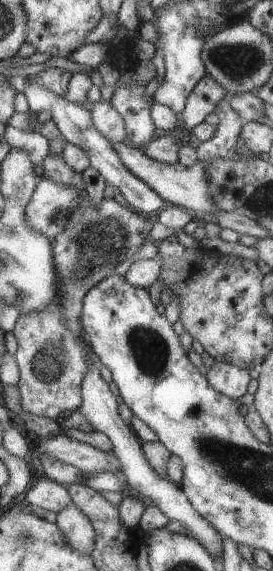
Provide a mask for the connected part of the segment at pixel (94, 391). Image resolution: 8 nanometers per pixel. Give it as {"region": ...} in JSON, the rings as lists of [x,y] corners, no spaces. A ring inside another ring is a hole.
{"region":[[[93,351],[88,356],[88,360],[92,363],[92,367],[86,373],[82,383],[82,404],[79,411],[83,413],[83,417],[86,420],[89,420],[89,423],[91,423],[95,430],[109,436],[114,447],[113,450],[120,459],[121,471],[128,485],[136,492],[147,496],[169,520],[179,520],[185,525],[189,529],[189,533],[194,535],[194,538],[202,546],[205,546],[205,549],[211,555],[222,555],[223,536],[197,513],[197,510],[191,505],[187,495],[182,490],[181,485],[176,485],[171,480],[164,480],[155,473],[155,470],[150,466],[145,457],[142,448],[143,441],[135,433],[129,422],[119,415],[119,404],[117,404],[116,396],[109,389],[109,384],[101,378],[101,373],[99,372],[101,363]]]}

